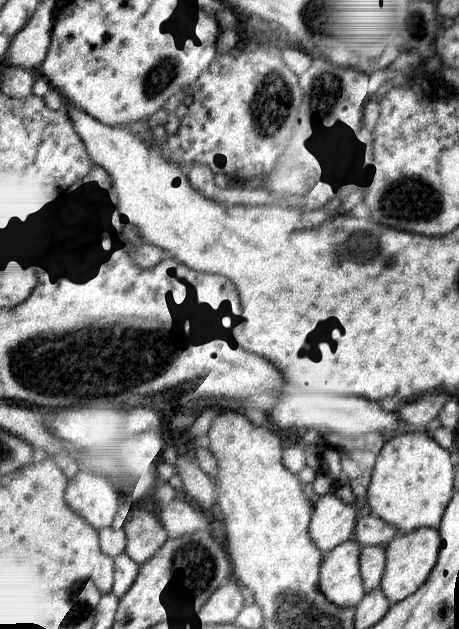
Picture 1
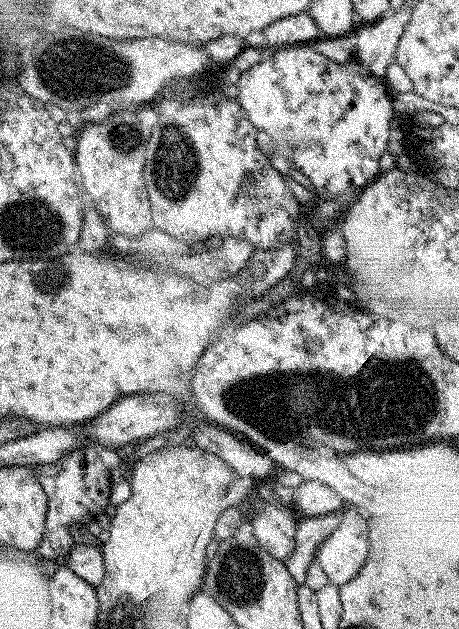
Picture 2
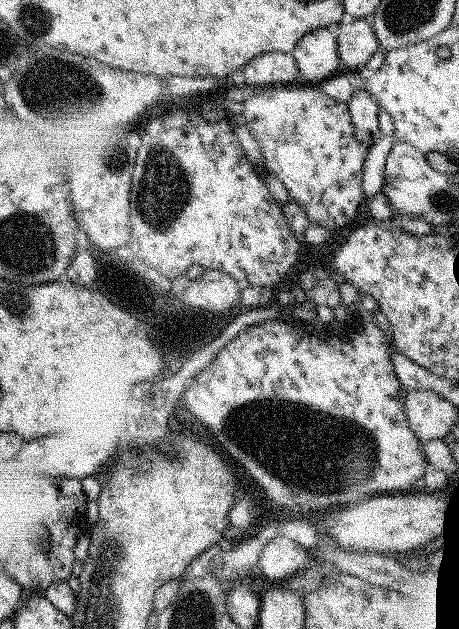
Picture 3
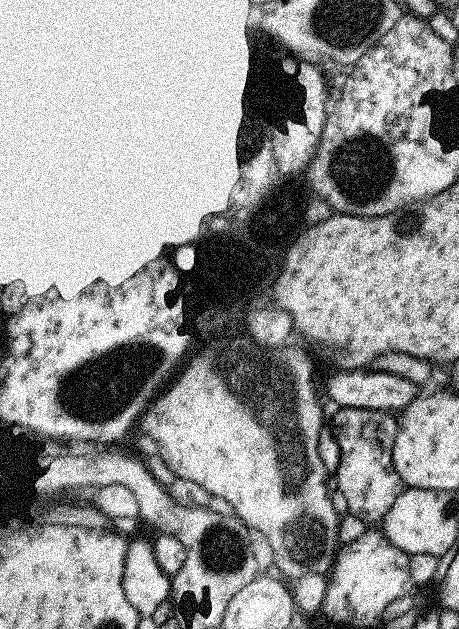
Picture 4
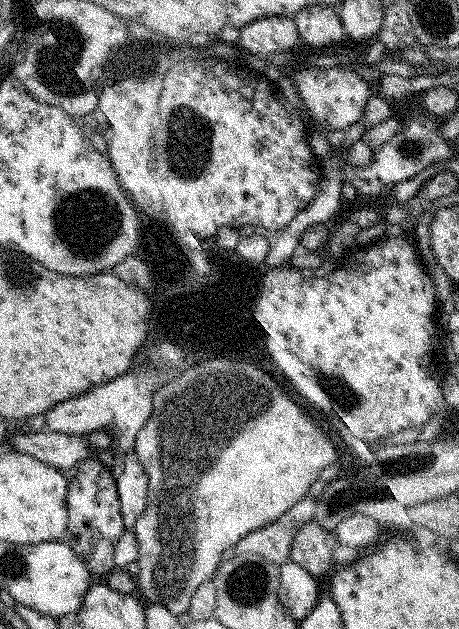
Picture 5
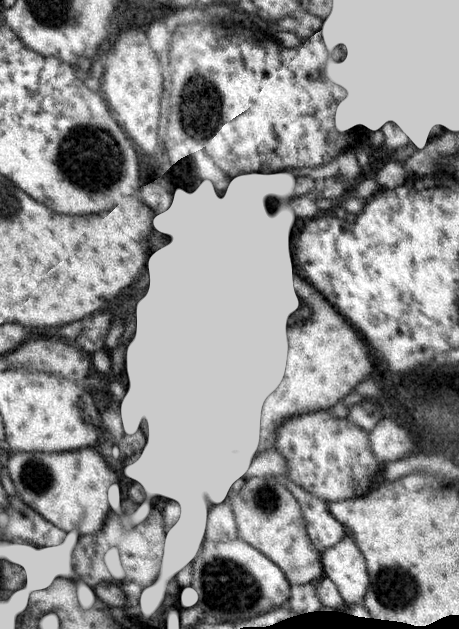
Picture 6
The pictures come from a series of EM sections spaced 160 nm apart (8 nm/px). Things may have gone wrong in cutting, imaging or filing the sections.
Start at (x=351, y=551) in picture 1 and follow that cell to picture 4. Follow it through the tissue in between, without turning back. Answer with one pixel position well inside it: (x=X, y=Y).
(x=369, y=574)

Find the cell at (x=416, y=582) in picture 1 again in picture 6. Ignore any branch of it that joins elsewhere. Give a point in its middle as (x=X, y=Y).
(x=74, y=490)

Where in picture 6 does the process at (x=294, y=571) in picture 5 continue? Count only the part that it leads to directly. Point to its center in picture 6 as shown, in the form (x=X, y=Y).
(x=324, y=531)

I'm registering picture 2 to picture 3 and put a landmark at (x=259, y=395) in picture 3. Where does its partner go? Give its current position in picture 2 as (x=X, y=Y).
(x=282, y=365)

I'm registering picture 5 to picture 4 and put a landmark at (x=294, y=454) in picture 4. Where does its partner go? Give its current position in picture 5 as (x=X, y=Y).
(x=166, y=499)

